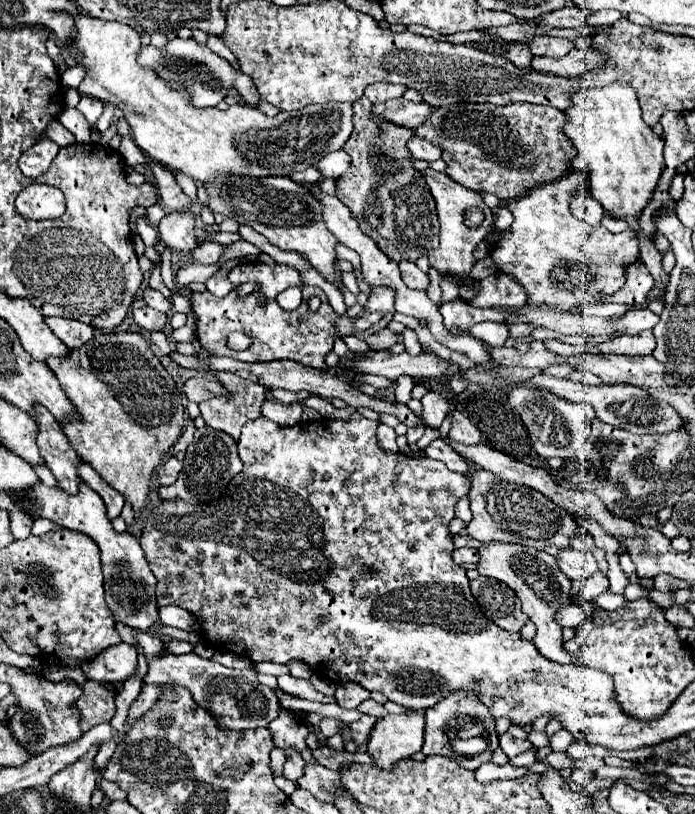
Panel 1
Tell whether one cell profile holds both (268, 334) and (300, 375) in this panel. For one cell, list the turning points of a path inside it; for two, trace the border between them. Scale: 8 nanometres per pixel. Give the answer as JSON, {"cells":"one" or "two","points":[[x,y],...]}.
{"cells":"two","points":[[214,356],[232,357],[239,361],[251,363],[290,359],[319,371],[330,371]]}

